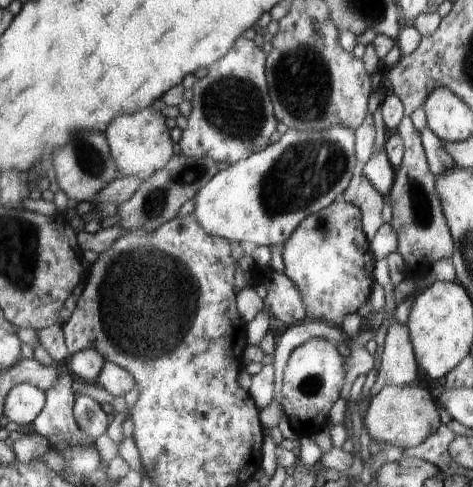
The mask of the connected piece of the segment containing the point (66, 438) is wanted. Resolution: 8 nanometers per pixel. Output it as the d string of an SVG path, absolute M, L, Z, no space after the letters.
M58 365L58 381L54 381L52 389L45 391L45 407L33 421L34 431L45 437L56 449L66 445L78 447L95 444L94 440L81 431L73 416L76 396L76 393L72 393L74 379L66 367Z

